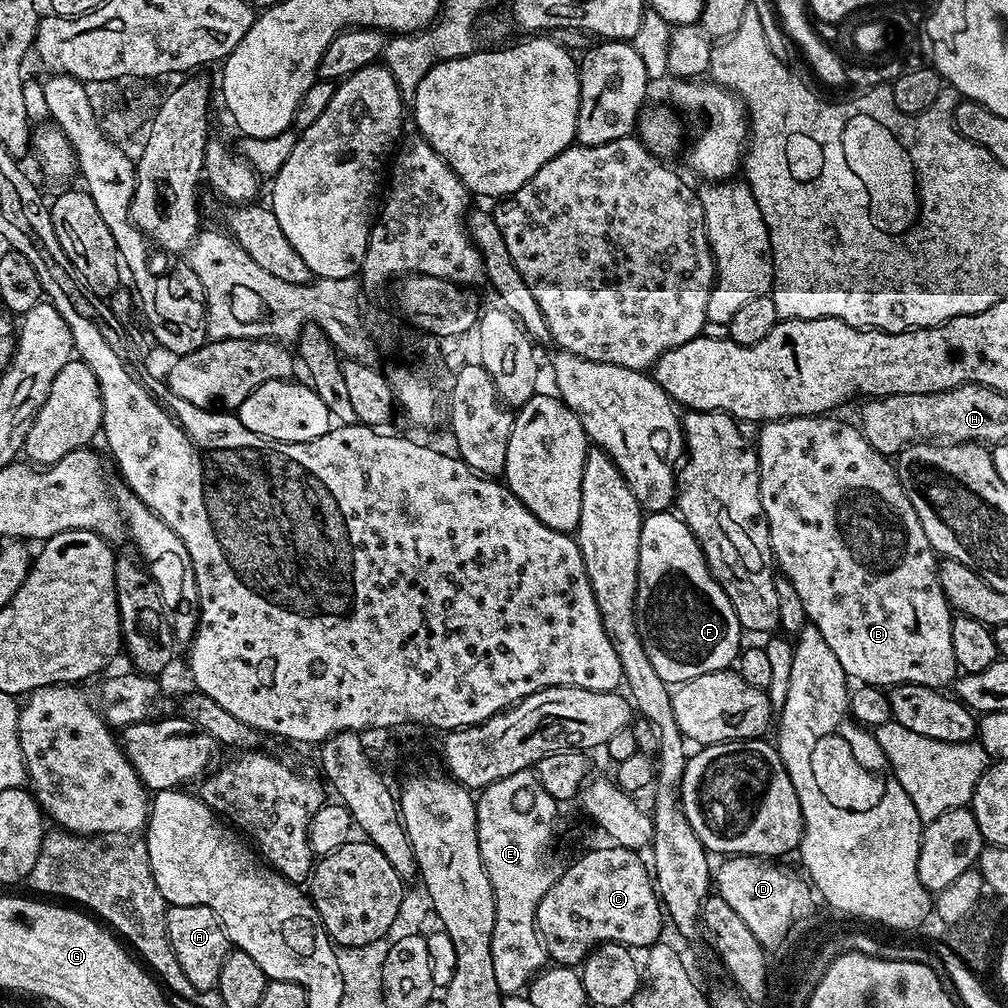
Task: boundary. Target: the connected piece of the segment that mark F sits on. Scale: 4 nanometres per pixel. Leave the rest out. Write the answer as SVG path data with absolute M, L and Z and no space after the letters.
M675 511L650 512L645 515L640 549L638 550L638 584L636 586L636 626L646 658L654 666L658 678L670 686L686 684L702 674L714 674L731 669L741 651L742 643L736 637L738 625L734 606L726 598L726 590L708 569L708 563L690 526Z

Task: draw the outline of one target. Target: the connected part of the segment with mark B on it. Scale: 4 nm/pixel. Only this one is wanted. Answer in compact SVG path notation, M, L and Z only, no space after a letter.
M831 415L823 416L789 416L786 420L769 420L763 425L764 428L760 432L760 437L754 440L756 449L756 457L758 458L758 474L760 475L760 493L762 494L762 510L764 517L768 523L768 533L770 534L770 542L772 543L772 554L774 564L777 569L790 582L790 586L794 586L794 590L798 592L798 598L802 598L802 606L808 615L807 623L812 624L818 630L818 634L822 634L822 638L826 640L826 646L830 646L830 650L834 650L834 658L838 658L838 662L842 664L842 670L853 681L859 682L864 686L891 686L893 684L926 684L929 688L937 690L943 689L943 684L951 685L957 679L958 669L956 659L954 658L954 642L952 641L952 621L954 619L953 609L948 607L948 599L944 596L944 591L940 585L940 569L938 567L938 553L930 546L930 542L926 538L926 530L922 530L922 522L918 518L918 514L914 510L914 506L910 506L910 498L906 494L906 490L900 485L900 479L896 476L896 469L893 461L889 457L882 455L878 450L874 450L870 446L870 442L865 438L864 433L860 431L855 423L843 424L840 420L831 420Z

